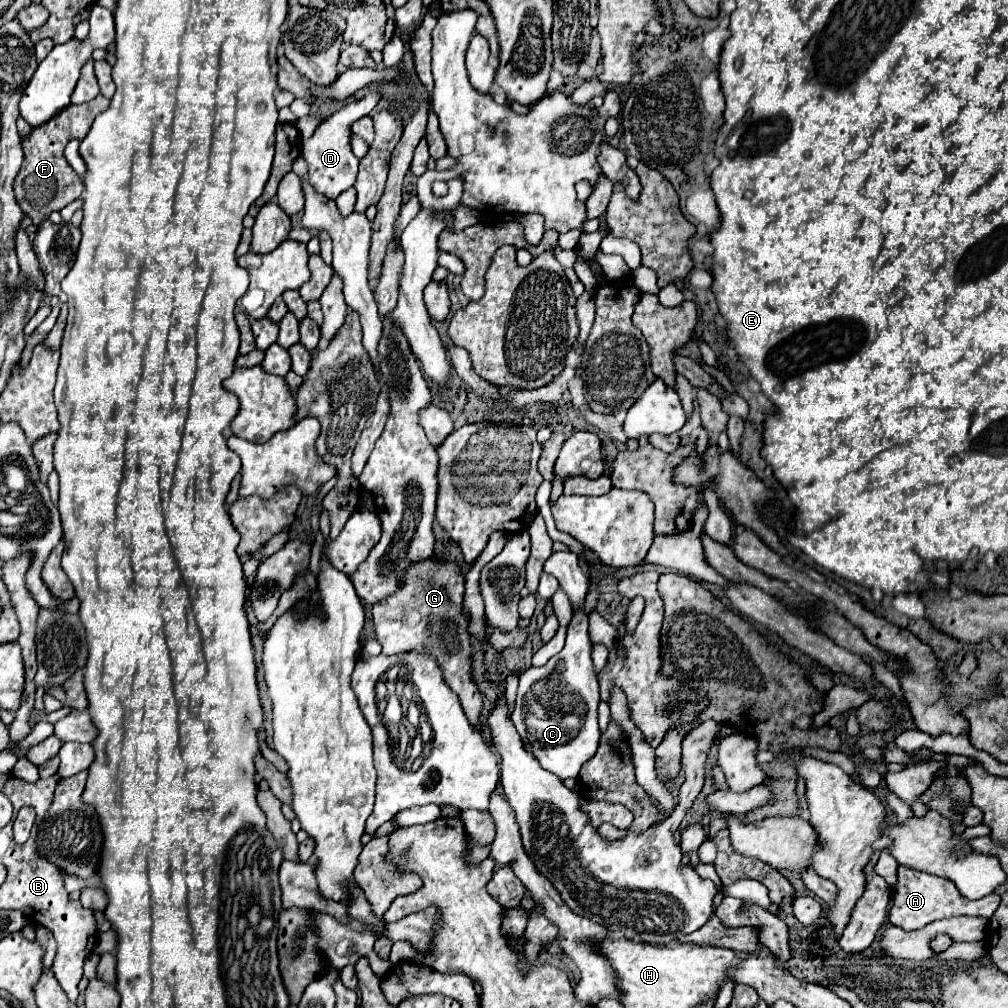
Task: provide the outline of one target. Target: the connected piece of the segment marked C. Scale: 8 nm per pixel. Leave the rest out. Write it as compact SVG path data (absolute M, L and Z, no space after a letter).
M574 610L568 626L566 646L540 668L528 668L520 674L520 686L512 722L522 736L524 748L532 752L542 768L558 778L578 778L582 764L594 756L600 740L598 730L598 680L590 658L588 616Z

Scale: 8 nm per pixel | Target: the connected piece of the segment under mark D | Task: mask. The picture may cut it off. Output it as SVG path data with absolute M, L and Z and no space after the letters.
M368 94L362 100L354 100L354 102L346 104L342 110L334 112L326 120L322 120L322 124L318 124L314 134L308 140L304 140L302 156L308 162L308 180L310 180L310 184L314 184L316 192L320 192L328 198L336 198L340 192L354 186L356 176L358 176L358 158L354 156L352 144L350 144L352 142L352 124L356 120L360 120L362 116L370 114L372 108L378 104L378 100L380 100L378 94Z

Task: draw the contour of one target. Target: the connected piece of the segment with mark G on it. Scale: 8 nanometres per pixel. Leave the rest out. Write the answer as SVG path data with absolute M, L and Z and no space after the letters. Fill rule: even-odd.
M438 558L422 560L420 564L412 566L412 572L408 572L408 580L404 580L404 588L400 588L396 596L390 596L388 600L384 600L384 604L372 608L374 632L376 640L382 644L384 654L408 652L424 644L430 646L432 654L436 656L436 660L440 660L440 666L444 668L444 678L448 680L448 686L458 694L468 720L478 730L482 700L470 678L472 648L468 640L466 616L462 612L462 594L464 574L454 562L442 562ZM428 620L434 620L432 632L426 630Z

